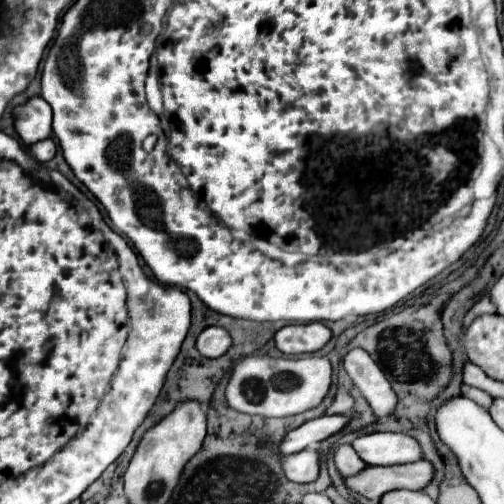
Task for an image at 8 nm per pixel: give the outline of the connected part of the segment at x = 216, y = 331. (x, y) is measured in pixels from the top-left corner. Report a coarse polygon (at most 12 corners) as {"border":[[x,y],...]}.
{"border":[[222,327],[204,329],[196,349],[208,359],[220,357],[232,345]]}

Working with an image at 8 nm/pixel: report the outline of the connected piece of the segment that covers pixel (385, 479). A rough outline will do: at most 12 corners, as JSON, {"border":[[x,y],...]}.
{"border":[[426,459],[398,467],[368,467],[346,479],[380,501],[396,489],[424,491],[434,479]]}

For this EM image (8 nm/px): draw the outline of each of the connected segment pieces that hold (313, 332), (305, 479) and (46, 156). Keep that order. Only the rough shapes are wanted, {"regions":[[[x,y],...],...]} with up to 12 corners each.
{"regions":[[[322,323],[286,325],[276,335],[284,355],[322,349],[332,331]],[[310,447],[282,463],[294,483],[312,483],[320,475],[320,453]],[[52,139],[30,145],[38,161],[50,161],[56,153]]]}

